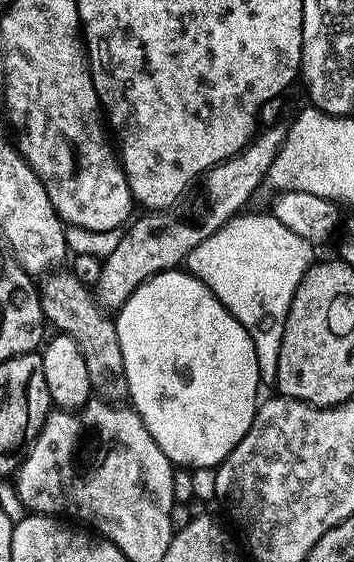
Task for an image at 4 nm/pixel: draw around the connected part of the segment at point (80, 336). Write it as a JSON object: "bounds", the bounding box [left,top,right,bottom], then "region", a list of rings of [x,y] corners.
{"bounds":[38,269,128,401],"region":[[[57,269],[43,276],[38,287],[44,318],[56,326],[61,335],[68,335],[82,349],[86,369],[90,372],[93,396],[105,401],[128,399],[126,365],[122,365],[122,345],[118,345],[118,333],[113,316],[96,302],[93,288],[87,287],[71,270]]]}

